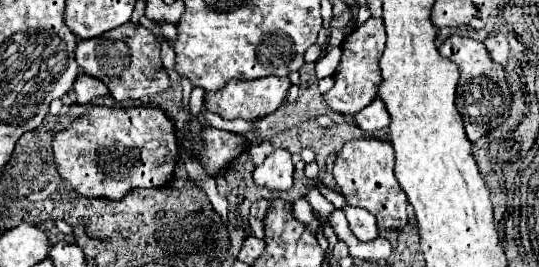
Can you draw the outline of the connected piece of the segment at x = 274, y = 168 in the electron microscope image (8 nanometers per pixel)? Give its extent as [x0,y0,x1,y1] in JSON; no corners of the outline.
[253,148,293,190]

